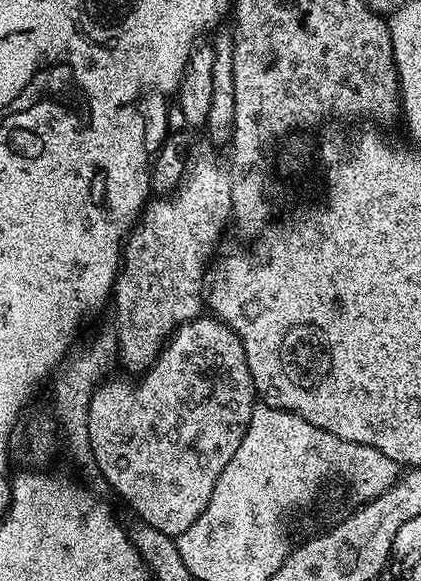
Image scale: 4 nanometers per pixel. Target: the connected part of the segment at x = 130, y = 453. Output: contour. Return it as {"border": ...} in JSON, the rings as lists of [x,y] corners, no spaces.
{"border":[[[207,318],[192,319],[178,327],[137,383],[128,379],[101,382],[90,401],[91,462],[96,462],[105,481],[132,506],[139,522],[173,537],[188,529],[206,509],[222,469],[230,465],[230,457],[246,437],[252,409],[258,402],[240,336],[219,319]]]}

